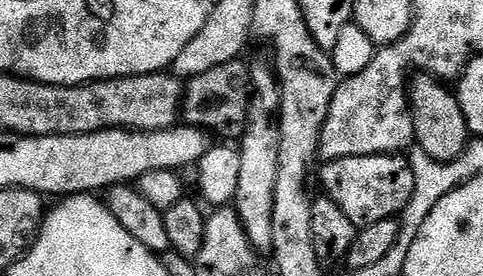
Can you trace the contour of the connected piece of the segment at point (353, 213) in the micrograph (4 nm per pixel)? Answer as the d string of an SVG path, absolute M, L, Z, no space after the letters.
M375 154L374 156L358 156L357 158L339 158L321 165L320 182L324 185L323 193L332 198L334 204L340 206L358 228L372 226L387 218L396 218L404 209L404 205L412 198L414 192L414 172L409 166L409 159L400 154Z

